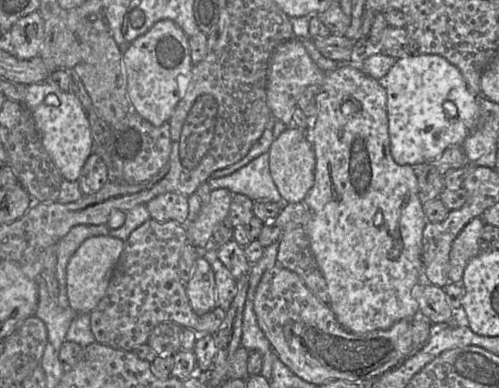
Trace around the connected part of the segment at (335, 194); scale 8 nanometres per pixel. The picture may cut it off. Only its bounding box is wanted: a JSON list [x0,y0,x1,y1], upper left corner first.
[266,39,428,334]

